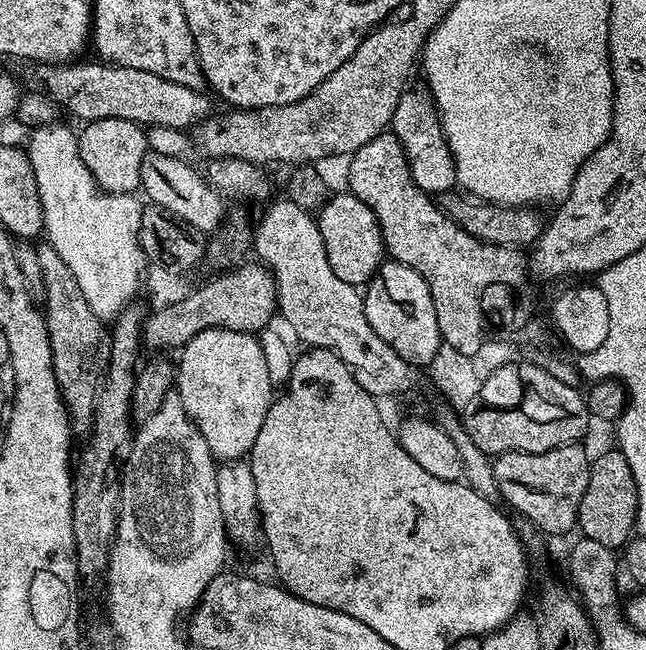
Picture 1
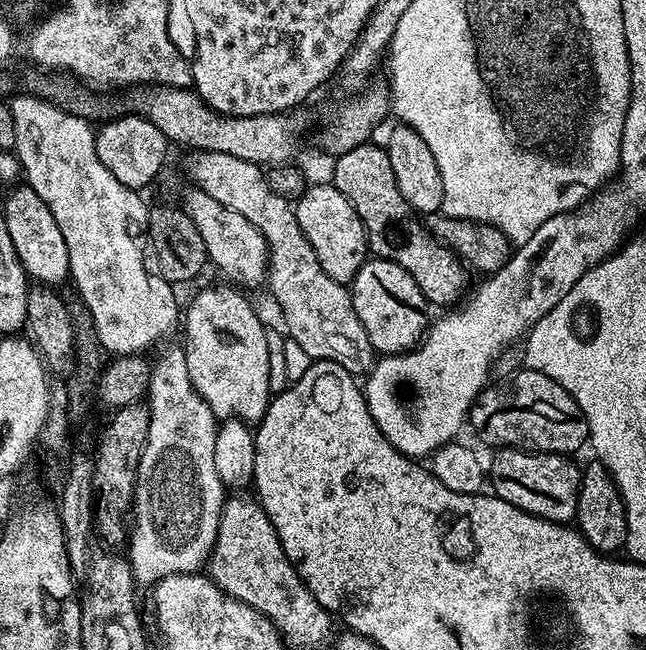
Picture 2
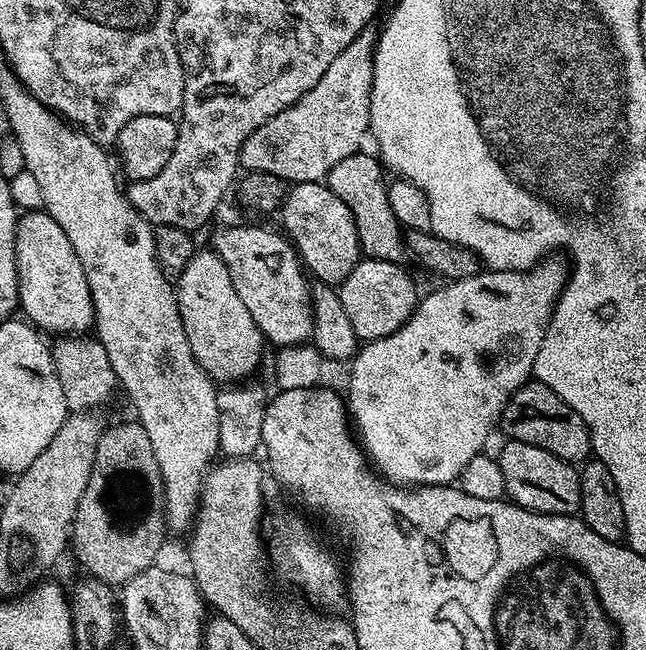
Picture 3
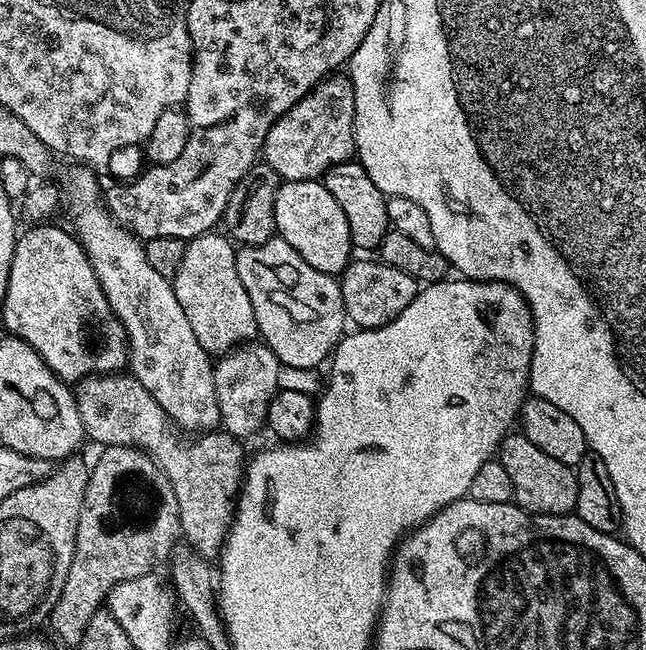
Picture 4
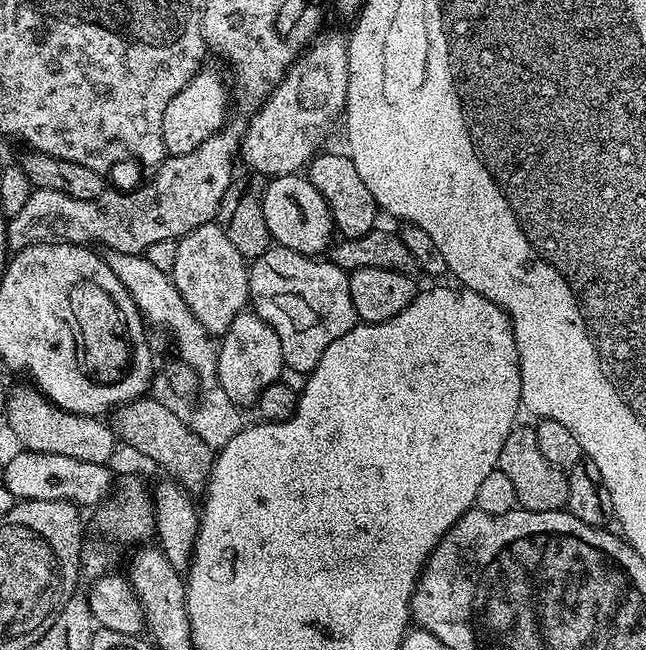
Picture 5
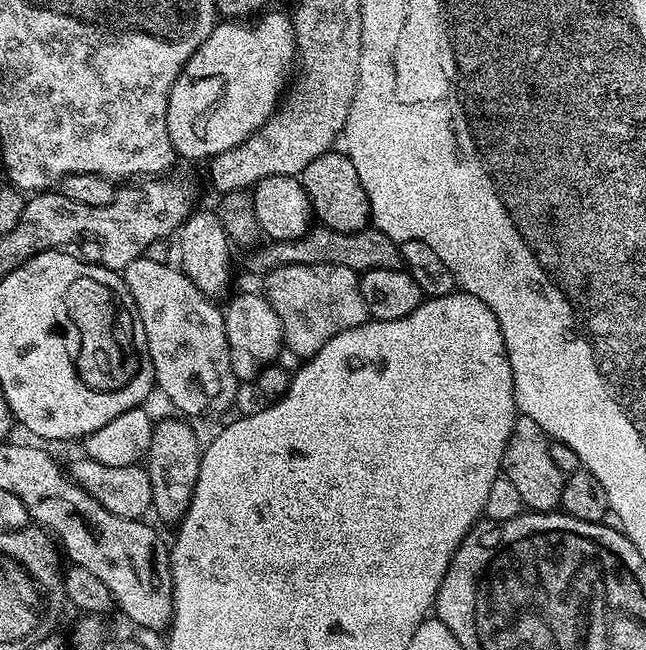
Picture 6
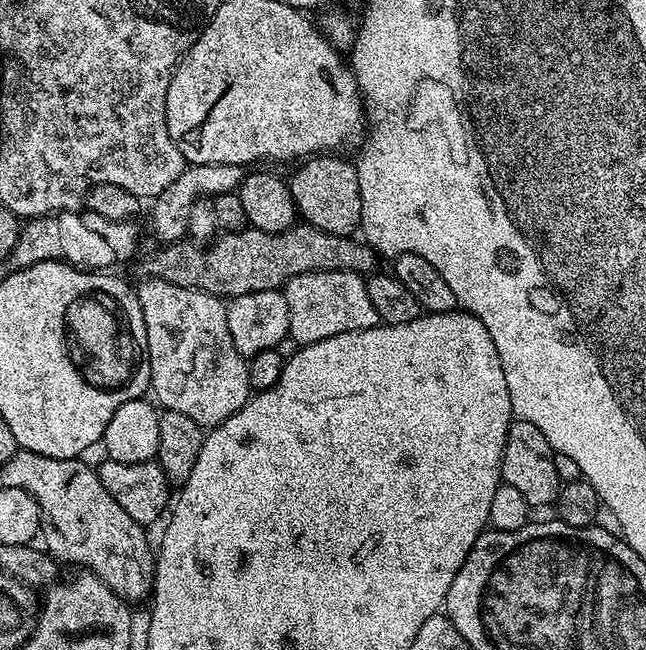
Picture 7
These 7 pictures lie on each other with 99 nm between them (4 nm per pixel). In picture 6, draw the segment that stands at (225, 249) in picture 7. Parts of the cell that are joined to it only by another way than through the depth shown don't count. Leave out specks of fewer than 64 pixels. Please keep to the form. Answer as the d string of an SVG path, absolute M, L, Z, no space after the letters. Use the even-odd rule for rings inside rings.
M323 226L309 228L305 236L299 236L297 240L281 240L261 247L261 252L253 251L252 264L261 268L264 274L273 268L281 268L287 264L329 264L330 266L346 266L358 274L374 270L394 270L401 267L400 245L396 241L386 238L377 228L371 226L360 232L339 232Z

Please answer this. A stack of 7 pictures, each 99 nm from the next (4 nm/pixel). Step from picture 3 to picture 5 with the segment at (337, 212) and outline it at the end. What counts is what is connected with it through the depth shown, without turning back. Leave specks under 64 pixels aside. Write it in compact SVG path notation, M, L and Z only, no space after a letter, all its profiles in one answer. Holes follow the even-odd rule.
M307 175L271 177L264 185L262 214L266 214L266 226L270 226L270 234L279 247L316 258L327 253L333 243L334 225L326 206L326 198L322 198L318 190L314 190Z

